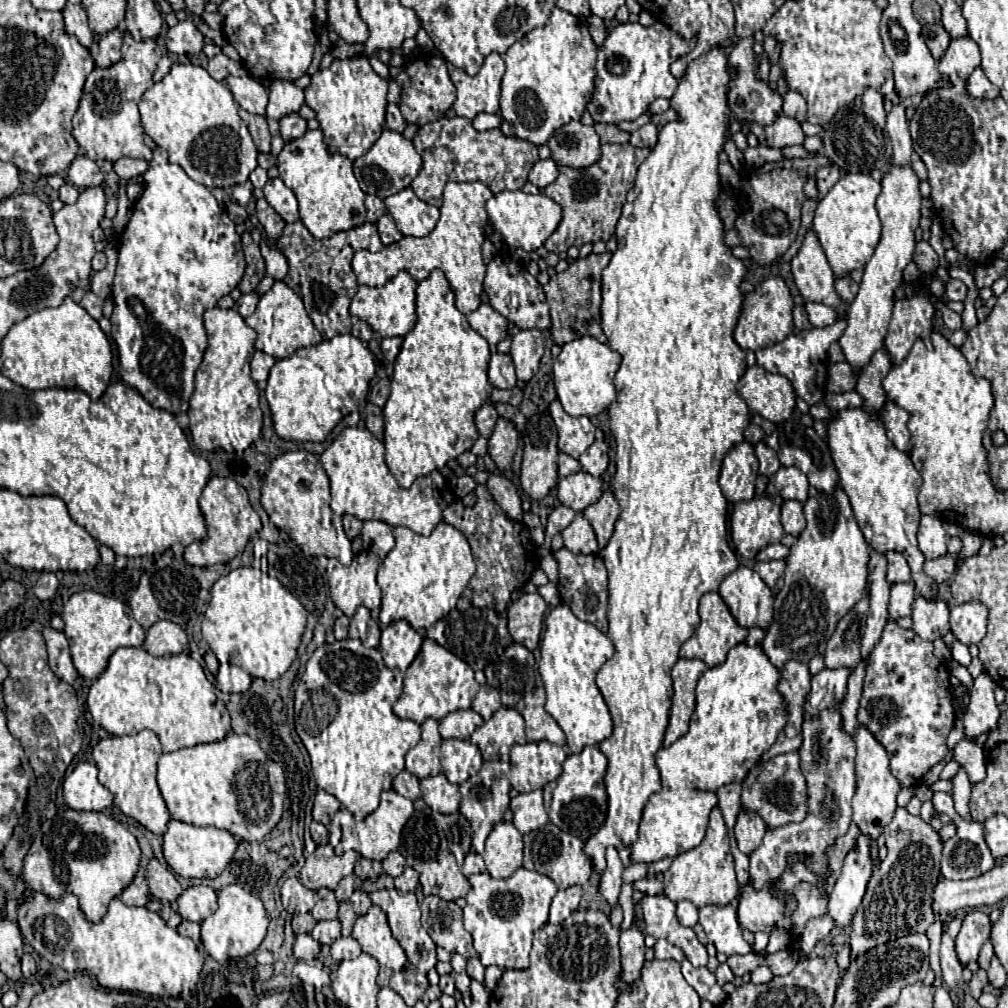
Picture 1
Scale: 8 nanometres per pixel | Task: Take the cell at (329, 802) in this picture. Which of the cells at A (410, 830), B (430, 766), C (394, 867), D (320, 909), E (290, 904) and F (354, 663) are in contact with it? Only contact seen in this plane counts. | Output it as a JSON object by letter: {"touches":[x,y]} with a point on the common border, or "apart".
{"A":"apart","B":"apart","C":"apart","D":"apart","E":"apart","F":{"touches":[332,794]}}

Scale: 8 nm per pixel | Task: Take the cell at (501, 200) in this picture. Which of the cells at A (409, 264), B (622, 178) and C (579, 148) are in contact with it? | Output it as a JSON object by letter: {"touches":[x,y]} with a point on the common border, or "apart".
{"A":{"touches":[485,208]},"B":{"touches":[561,213]},"C":"apart"}

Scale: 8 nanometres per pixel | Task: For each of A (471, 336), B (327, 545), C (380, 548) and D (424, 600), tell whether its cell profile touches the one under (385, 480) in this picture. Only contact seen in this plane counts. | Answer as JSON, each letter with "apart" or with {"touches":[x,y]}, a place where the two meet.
{"A":{"touches":[395,478]},"B":{"touches":[329,488]},"C":{"touches":[380,520]},"D":{"touches":[418,532]}}

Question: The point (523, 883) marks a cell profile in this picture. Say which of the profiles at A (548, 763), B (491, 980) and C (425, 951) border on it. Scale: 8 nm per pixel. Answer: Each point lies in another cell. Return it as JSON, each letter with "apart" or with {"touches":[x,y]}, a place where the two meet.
{"A":"apart","B":{"touches":[496,966]},"C":"apart"}

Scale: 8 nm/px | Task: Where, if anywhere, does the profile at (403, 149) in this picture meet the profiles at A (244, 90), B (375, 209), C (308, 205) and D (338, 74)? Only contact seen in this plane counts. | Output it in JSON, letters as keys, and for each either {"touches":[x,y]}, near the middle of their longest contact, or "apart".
{"A":"apart","B":{"touches":[376,196]},"C":{"touches":[357,180]},"D":{"touches":[370,147]}}

